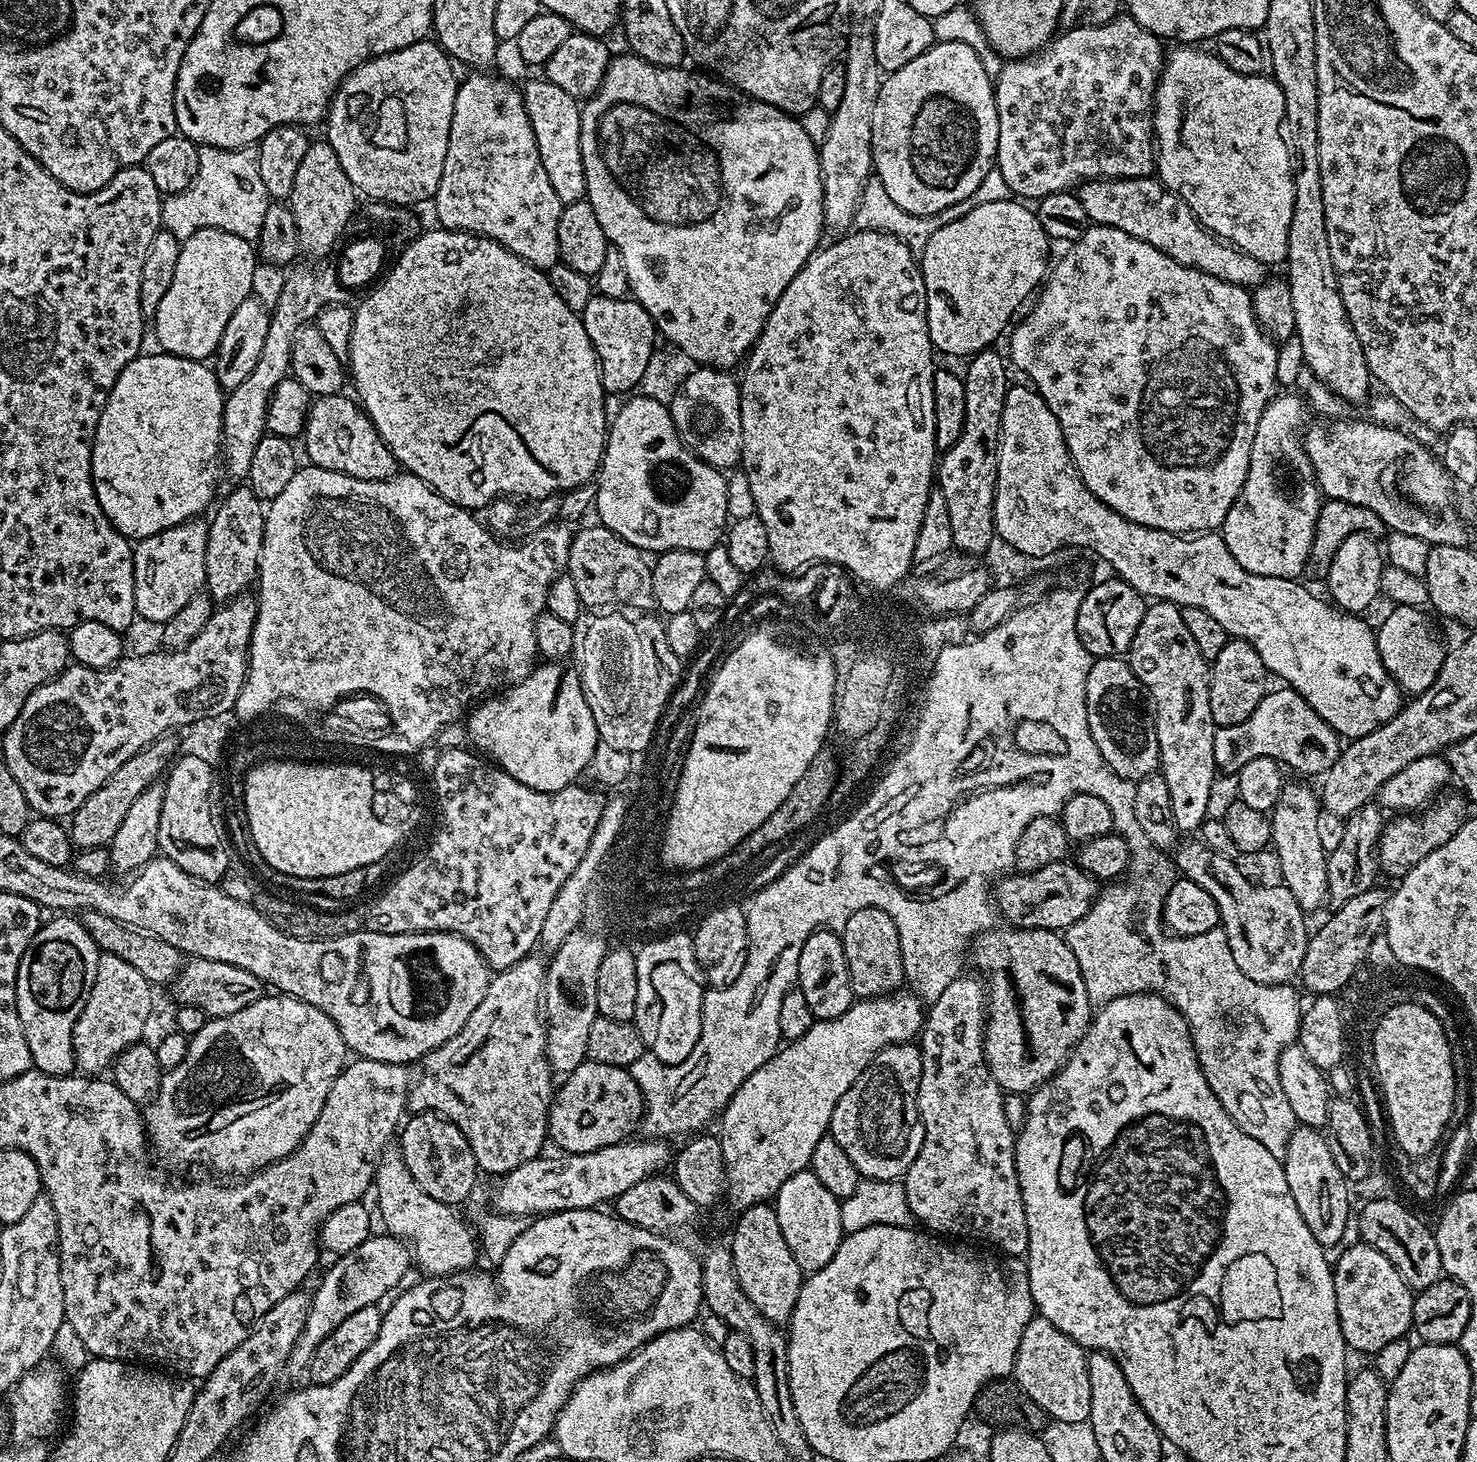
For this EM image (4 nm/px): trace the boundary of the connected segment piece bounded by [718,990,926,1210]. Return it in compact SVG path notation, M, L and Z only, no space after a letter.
M911 990L876 996L873 1000L857 999L848 1007L846 1014L829 1020L817 1020L810 1030L806 1030L806 1034L802 1034L802 1038L785 1043L762 1066L758 1066L758 1070L754 1070L754 1074L750 1074L750 1078L738 1086L718 1120L724 1173L728 1179L727 1203L732 1203L736 1210L743 1210L771 1201L786 1178L805 1171L816 1155L818 1142L829 1131L838 1098L842 1098L842 1094L854 1086L858 1074L870 1066L872 1059L883 1048L891 1044L909 1043L923 1029L925 1015L925 1005Z

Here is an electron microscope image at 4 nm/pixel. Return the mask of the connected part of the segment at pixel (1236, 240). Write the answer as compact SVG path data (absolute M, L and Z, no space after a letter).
M1176 46L1167 53L1164 67L1160 70L1160 79L1156 82L1156 98L1152 110L1152 130L1154 133L1154 159L1156 162L1155 175L1164 187L1181 196L1196 215L1196 221L1214 233L1219 240L1232 244L1238 250L1250 254L1265 266L1271 264L1283 265L1286 261L1286 242L1290 234L1290 214L1294 214L1294 182L1292 167L1288 153L1288 141L1284 134L1284 99L1282 90L1276 81L1267 75L1247 76L1238 74L1238 70L1230 70L1226 62L1222 62L1215 51L1203 52L1200 46Z

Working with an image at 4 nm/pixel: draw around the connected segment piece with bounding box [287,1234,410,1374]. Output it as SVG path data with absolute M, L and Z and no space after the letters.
M373 1234L366 1242L362 1242L362 1246L354 1246L350 1254L331 1262L333 1264L325 1270L316 1292L311 1293L312 1305L308 1311L306 1326L302 1334L298 1334L298 1342L294 1342L294 1350L290 1350L287 1367L289 1373L307 1373L314 1358L314 1350L318 1350L322 1338L326 1338L326 1334L330 1334L334 1326L339 1326L346 1318L350 1318L354 1310L362 1310L362 1306L376 1305L390 1286L397 1285L399 1278L410 1267L410 1249L396 1236Z

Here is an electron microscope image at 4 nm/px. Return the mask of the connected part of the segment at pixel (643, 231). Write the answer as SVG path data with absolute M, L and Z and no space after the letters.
M631 54L620 56L617 60L615 57L609 63L602 86L593 96L583 101L580 109L580 121L582 122L580 141L582 142L582 166L584 167L584 177L586 178L586 199L590 202L590 206L594 206L594 214L598 214L598 223L601 224L609 245L617 248L622 254L622 262L626 262L626 278L628 279L628 290L631 299L638 301L646 310L646 314L650 314L650 318L656 324L657 333L663 339L665 336L672 343L669 345L673 349L689 355L697 365L719 368L721 370L732 370L735 369L735 364L738 363L737 365L739 365L747 357L748 353L752 351L752 347L756 345L756 340L762 334L769 314L774 310L778 298L782 298L786 286L790 286L790 282L804 269L808 259L821 247L820 235L825 235L826 229L824 226L824 191L822 190L822 174L820 173L820 153L817 144L811 140L810 135L806 134L801 121L795 115L786 113L781 108L763 104L762 101L754 100L751 96L745 96L743 92L729 86L727 83L721 82L719 79L713 78L711 75L701 74L699 71L696 71L697 73L687 72L686 69L687 67L684 66L678 68L654 66L650 62L646 62L642 58Z

